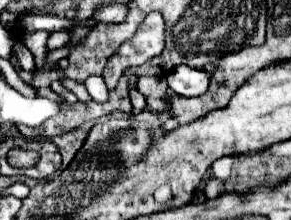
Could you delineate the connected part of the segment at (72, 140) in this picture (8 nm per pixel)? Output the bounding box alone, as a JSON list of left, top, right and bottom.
[51,124,91,166]

